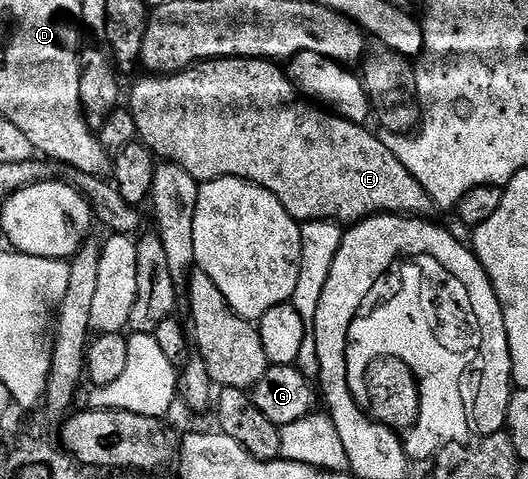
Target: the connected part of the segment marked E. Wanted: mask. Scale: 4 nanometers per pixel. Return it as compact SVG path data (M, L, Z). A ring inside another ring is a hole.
M218 57L212 61L202 61L196 65L190 65L189 68L182 69L180 73L145 75L142 81L134 83L130 93L128 90L127 108L129 114L135 119L137 136L141 144L153 150L158 158L175 162L179 167L183 167L183 171L187 171L187 175L191 175L199 183L214 181L220 177L238 177L244 181L255 183L259 187L271 191L271 195L275 195L275 199L279 199L279 203L283 203L283 207L287 207L287 211L298 223L318 219L338 223L356 223L379 213L429 215L432 214L429 212L434 212L433 199L423 189L423 183L419 183L419 179L415 179L415 175L411 175L411 171L407 171L407 167L403 167L403 163L399 163L399 159L395 159L395 155L391 155L391 151L387 151L387 147L376 132L373 134L365 125L356 125L347 119L338 117L332 111L326 111L324 108L310 103L287 76L286 70L272 60L252 57Z

